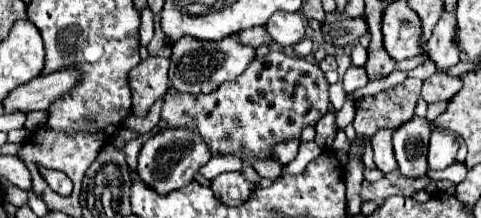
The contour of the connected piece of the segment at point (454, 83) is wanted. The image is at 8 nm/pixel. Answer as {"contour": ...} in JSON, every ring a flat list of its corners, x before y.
{"contour":[[435,73,433,77,423,81,421,97,427,103,449,101,461,89,461,77,451,77,447,73]]}

